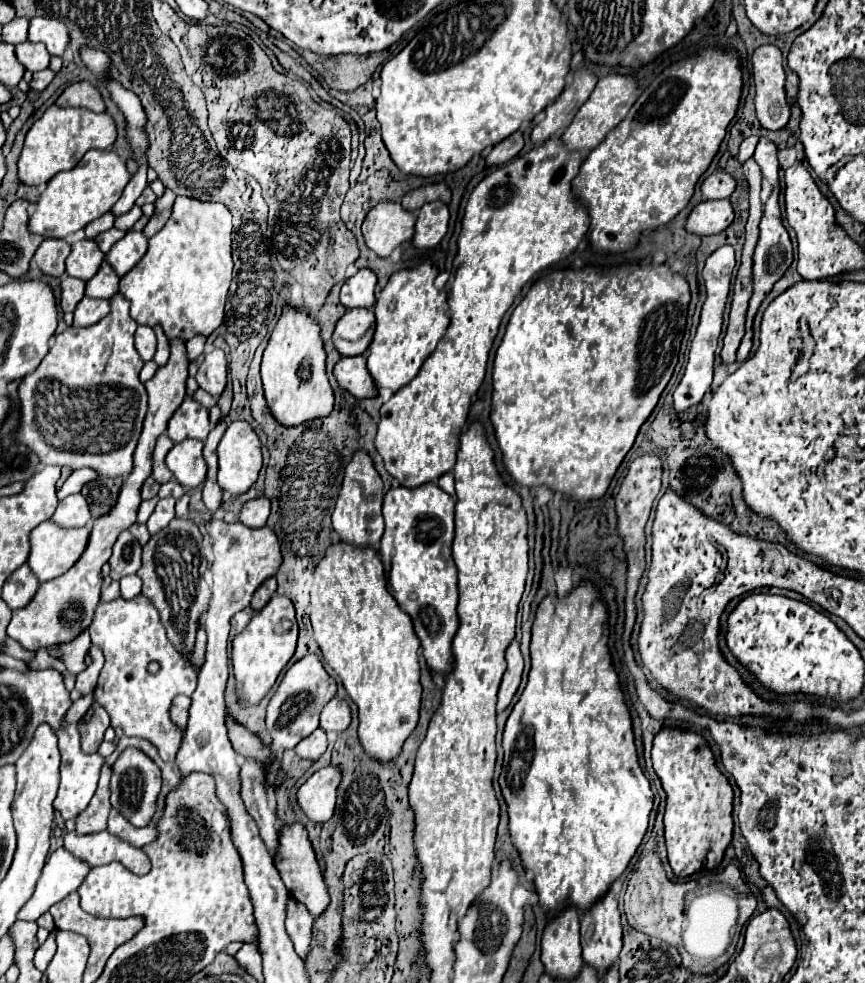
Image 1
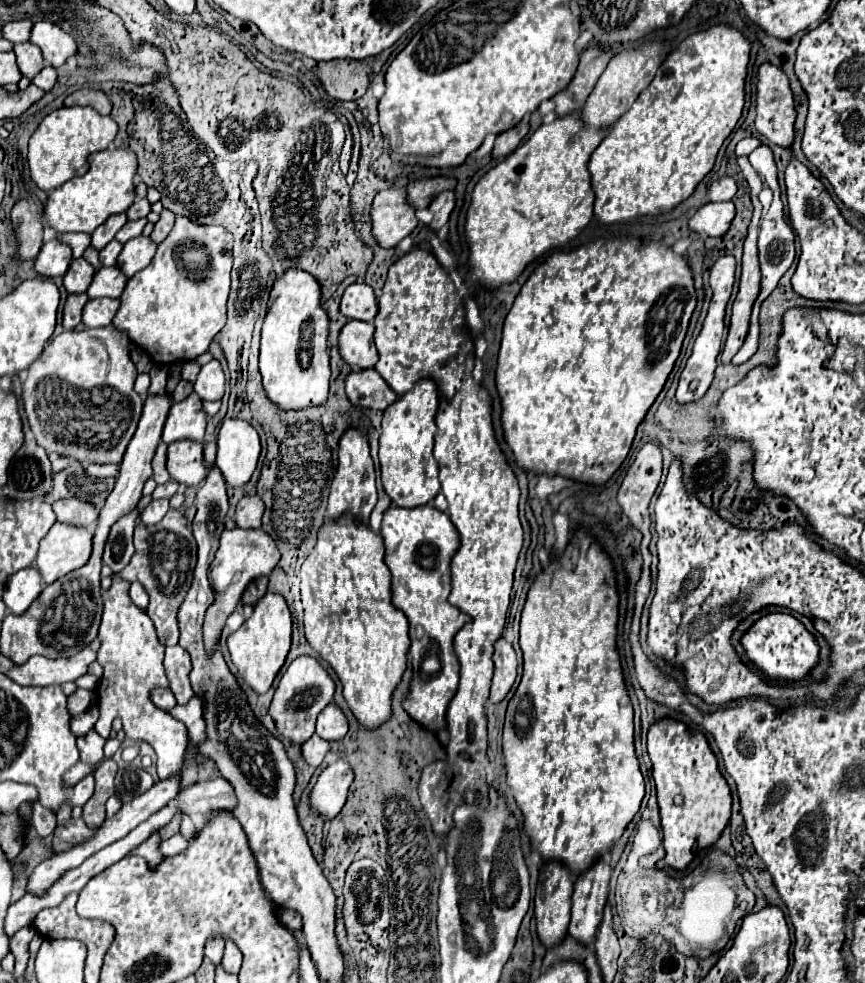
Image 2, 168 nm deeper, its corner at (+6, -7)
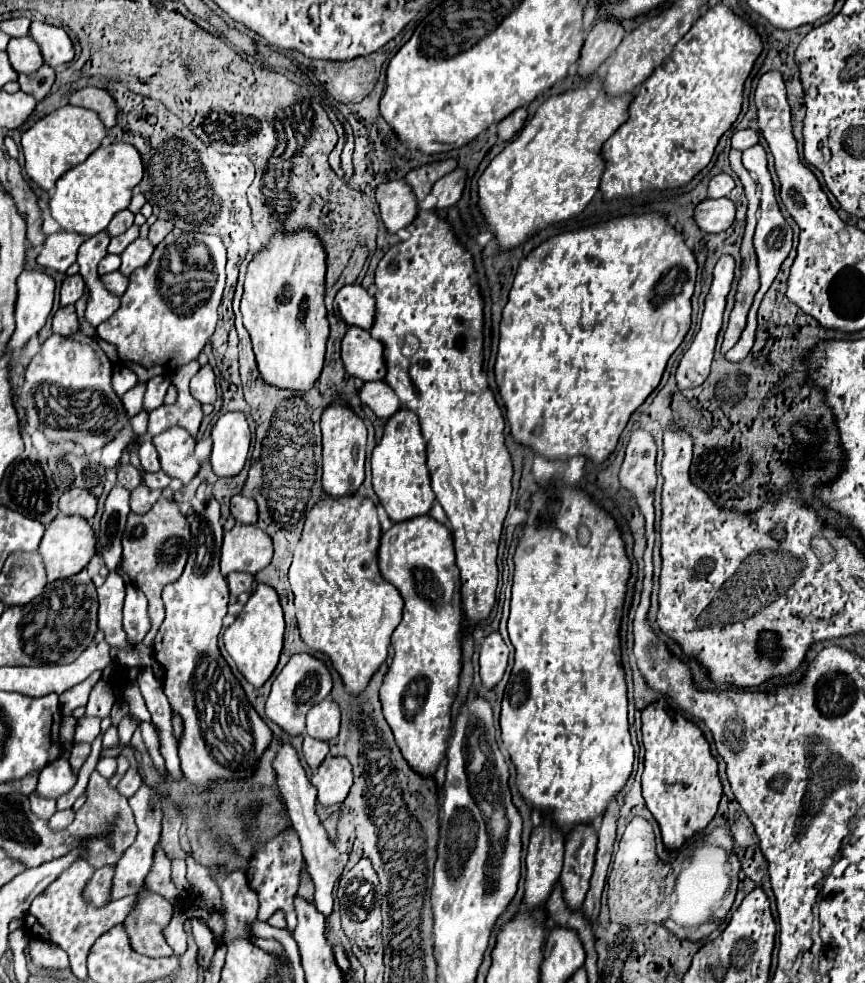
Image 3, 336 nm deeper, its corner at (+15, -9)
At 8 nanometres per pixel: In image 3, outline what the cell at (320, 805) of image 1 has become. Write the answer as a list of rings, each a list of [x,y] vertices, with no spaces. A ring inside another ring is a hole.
[[[341,756],[325,758],[323,764],[317,768],[317,772],[311,776],[311,784],[319,790],[317,800],[323,806],[343,802],[353,784],[353,772],[349,760]]]

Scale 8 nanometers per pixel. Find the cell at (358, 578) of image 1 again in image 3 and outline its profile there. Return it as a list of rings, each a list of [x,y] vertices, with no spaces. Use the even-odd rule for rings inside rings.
[[[361,494],[351,496],[323,496],[305,514],[301,538],[293,552],[293,564],[289,568],[289,582],[295,594],[297,624],[303,642],[331,658],[335,670],[341,674],[345,688],[351,694],[361,694],[369,684],[375,670],[387,660],[391,634],[401,622],[403,598],[393,584],[389,584],[377,568],[377,548],[381,540],[381,526],[377,518],[377,506],[373,500]]]

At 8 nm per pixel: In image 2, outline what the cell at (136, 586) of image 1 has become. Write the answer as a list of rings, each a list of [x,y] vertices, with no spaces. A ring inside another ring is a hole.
[[[132,582],[132,584],[130,584],[130,590],[128,590],[128,596],[130,596],[130,600],[132,600],[136,606],[140,606],[140,608],[146,608],[146,606],[148,606],[148,594],[146,594],[146,590],[142,588],[142,584]]]

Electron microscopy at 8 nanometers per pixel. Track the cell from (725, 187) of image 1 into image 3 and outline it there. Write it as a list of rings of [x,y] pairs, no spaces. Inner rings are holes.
[[[717,174],[709,182],[709,198],[721,198],[727,196],[733,190],[733,178],[729,174]]]

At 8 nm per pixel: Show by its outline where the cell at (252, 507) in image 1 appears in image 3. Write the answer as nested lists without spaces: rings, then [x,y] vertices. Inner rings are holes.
[[[243,494],[231,498],[231,516],[239,524],[255,524],[257,522],[257,502]]]

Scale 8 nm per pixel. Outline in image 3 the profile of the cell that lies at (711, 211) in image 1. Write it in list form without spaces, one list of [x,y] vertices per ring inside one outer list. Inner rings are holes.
[[[729,198],[703,200],[695,210],[695,222],[707,234],[727,230],[733,224],[733,220],[735,220],[735,204]]]

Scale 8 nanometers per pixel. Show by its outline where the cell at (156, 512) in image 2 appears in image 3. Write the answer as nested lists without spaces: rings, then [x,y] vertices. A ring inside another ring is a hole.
[[[139,484],[133,492],[131,492],[131,510],[135,514],[143,514],[147,512],[161,496],[161,490],[151,490],[145,484]]]

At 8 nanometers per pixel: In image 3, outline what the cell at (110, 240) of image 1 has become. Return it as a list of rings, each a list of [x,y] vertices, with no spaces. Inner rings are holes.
[[[107,254],[107,256],[101,260],[101,264],[99,264],[99,274],[103,276],[103,274],[109,274],[109,272],[113,272],[113,270],[119,270],[119,264],[121,264],[119,256]]]

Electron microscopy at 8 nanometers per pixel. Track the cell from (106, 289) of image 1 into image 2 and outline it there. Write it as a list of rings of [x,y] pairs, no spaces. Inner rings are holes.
[[[112,266],[112,268],[100,268],[90,284],[90,288],[86,290],[88,298],[120,298],[124,286],[126,286],[126,276],[122,276],[122,272]]]

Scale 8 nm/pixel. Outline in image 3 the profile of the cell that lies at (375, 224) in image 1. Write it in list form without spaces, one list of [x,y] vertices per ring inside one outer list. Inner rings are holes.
[[[389,180],[377,186],[377,204],[385,228],[393,234],[417,216],[417,198],[405,180]]]

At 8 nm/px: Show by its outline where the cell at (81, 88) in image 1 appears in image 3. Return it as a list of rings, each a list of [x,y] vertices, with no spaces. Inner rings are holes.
[[[95,86],[81,88],[71,96],[69,104],[95,110],[103,120],[105,128],[113,128],[117,124],[117,104],[105,88],[95,88]]]

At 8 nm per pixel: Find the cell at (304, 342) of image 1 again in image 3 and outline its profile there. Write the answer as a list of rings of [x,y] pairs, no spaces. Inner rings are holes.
[[[301,228],[297,232],[275,230],[269,244],[261,252],[257,252],[247,266],[245,288],[241,298],[243,326],[251,336],[259,372],[265,378],[265,382],[273,386],[309,390],[309,386],[313,386],[321,374],[325,344],[329,336],[329,322],[325,310],[325,272],[327,272],[325,260],[327,254],[319,236],[309,228]]]

